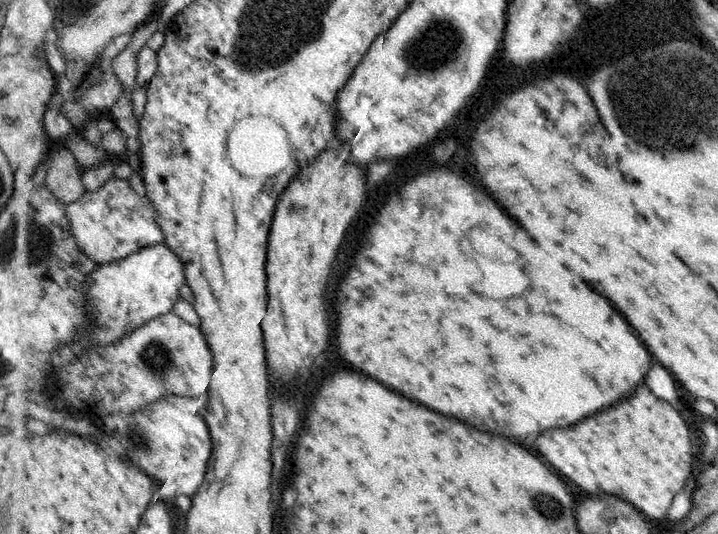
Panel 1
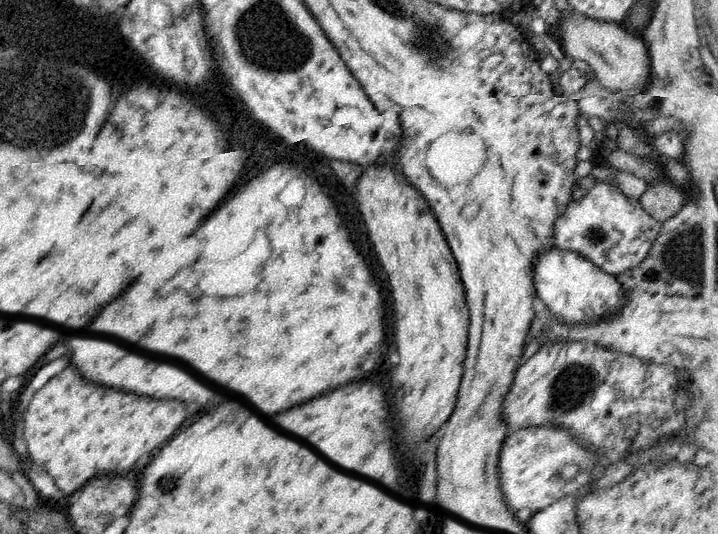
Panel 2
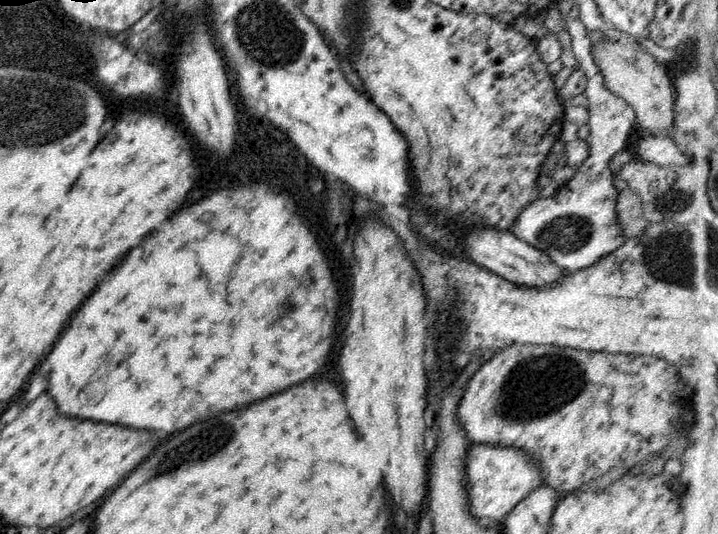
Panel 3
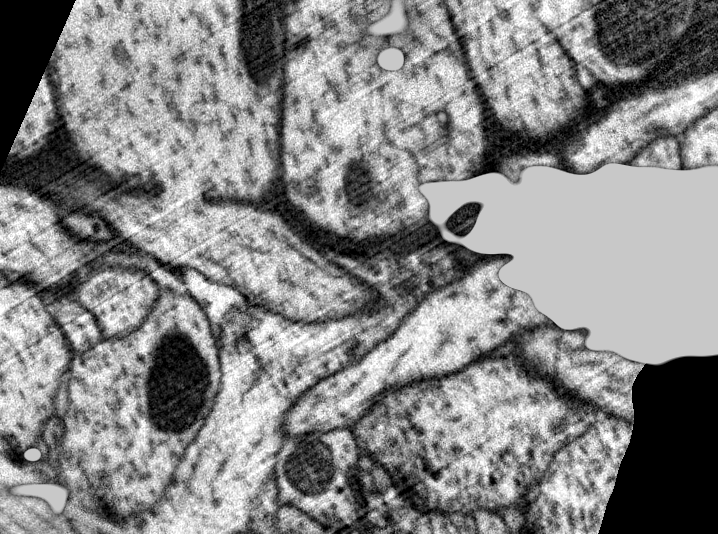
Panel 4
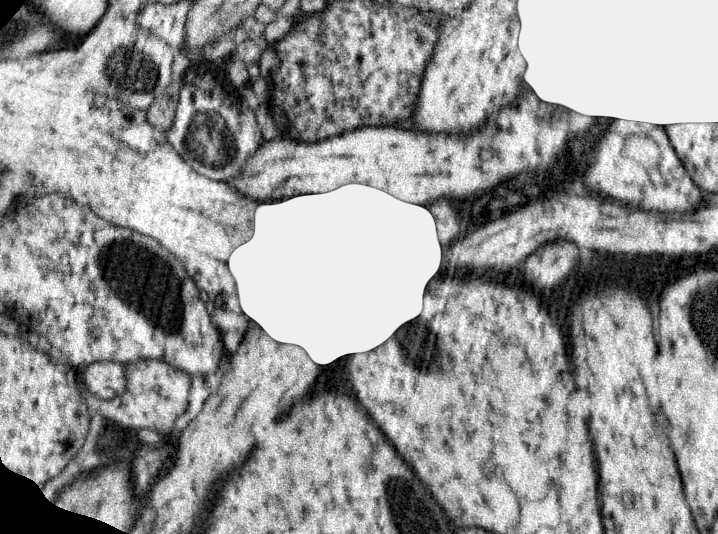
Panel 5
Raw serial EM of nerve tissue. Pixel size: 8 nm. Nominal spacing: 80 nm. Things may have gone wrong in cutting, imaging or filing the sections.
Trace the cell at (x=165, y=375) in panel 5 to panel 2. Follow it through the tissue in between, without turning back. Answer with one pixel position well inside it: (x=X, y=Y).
(x=541, y=465)

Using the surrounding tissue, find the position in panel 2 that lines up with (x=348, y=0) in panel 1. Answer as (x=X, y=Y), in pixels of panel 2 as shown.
(x=367, y=17)

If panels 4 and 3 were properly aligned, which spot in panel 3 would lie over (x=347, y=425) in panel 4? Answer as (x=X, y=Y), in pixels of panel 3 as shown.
(x=495, y=219)

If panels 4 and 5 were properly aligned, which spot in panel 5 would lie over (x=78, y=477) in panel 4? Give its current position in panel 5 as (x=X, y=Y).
(x=7, y=262)

